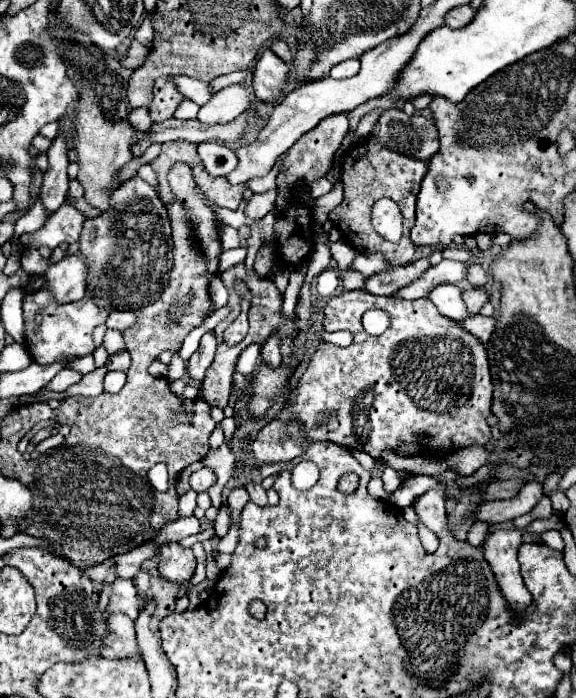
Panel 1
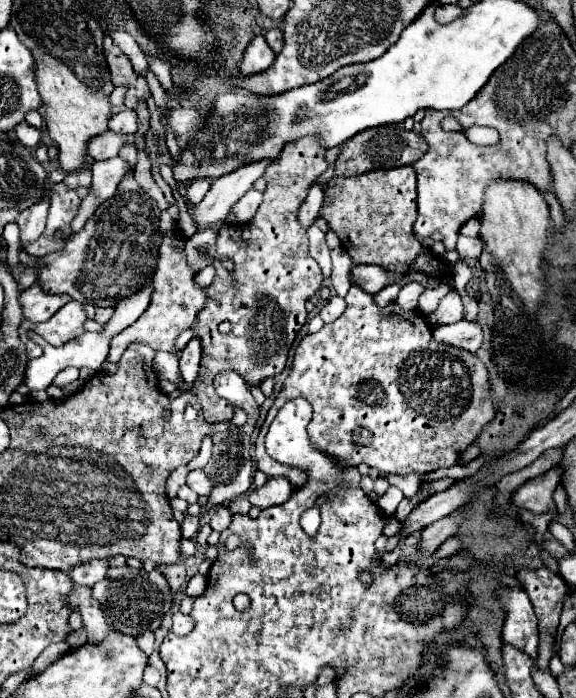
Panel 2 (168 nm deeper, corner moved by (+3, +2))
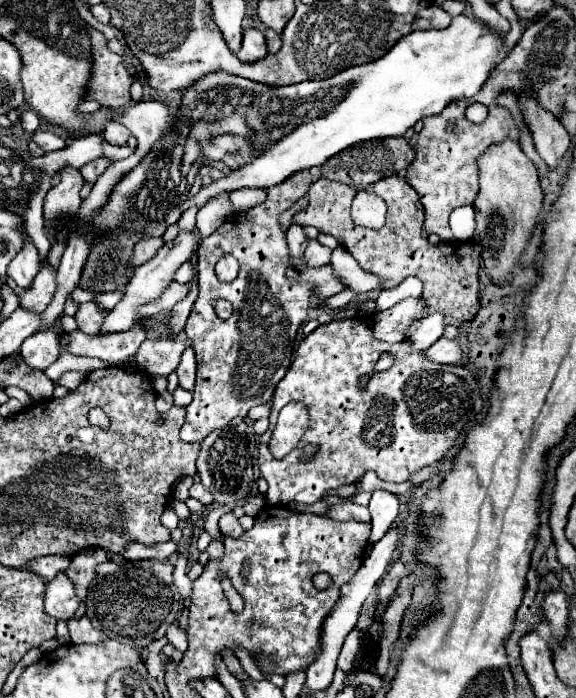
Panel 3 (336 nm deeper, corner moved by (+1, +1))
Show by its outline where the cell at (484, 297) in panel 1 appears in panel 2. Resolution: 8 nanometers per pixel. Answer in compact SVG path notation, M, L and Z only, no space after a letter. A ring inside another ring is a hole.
M453 289L453 291L449 291L449 293L439 301L439 307L437 307L435 313L431 315L431 327L457 323L459 319L463 319L463 301L461 301L459 293Z

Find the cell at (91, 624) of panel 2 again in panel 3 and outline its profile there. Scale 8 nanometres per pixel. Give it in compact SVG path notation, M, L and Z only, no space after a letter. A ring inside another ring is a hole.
M59 574L55 580L47 584L45 590L45 610L57 620L69 620L79 610L81 600L77 598L77 590L71 578Z

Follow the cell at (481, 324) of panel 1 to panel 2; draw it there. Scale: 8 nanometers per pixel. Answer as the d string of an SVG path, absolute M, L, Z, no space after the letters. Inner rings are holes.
M465 319L451 323L451 325L437 327L433 331L433 337L439 343L445 343L445 345L469 351L469 353L475 353L481 347L481 341L483 341L481 327L475 321L465 321Z

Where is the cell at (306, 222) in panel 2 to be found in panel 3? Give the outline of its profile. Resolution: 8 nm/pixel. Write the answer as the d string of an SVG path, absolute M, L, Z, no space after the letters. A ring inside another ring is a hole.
M291 224L289 230L287 230L287 240L289 240L289 252L291 252L291 256L295 256L295 258L303 256L305 248L307 248L307 242L309 242L307 234L303 232L303 226Z

